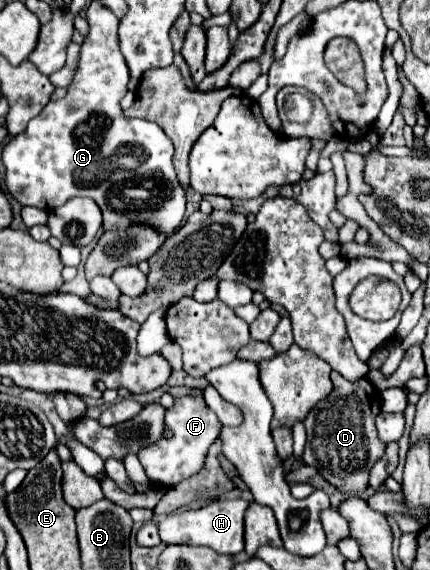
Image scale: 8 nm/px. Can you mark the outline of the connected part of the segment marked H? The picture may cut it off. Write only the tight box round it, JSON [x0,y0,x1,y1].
[159,500,249,554]

